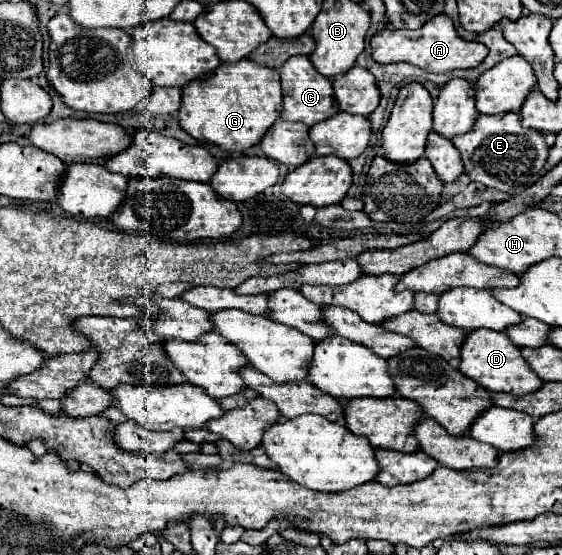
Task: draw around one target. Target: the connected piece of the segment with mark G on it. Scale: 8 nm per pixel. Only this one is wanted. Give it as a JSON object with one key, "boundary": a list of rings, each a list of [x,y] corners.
{"boundary":[[[250,59],[236,63],[222,63],[212,77],[196,79],[182,89],[180,127],[198,141],[214,143],[226,151],[244,151],[264,137],[268,127],[282,113],[280,75]]]}

